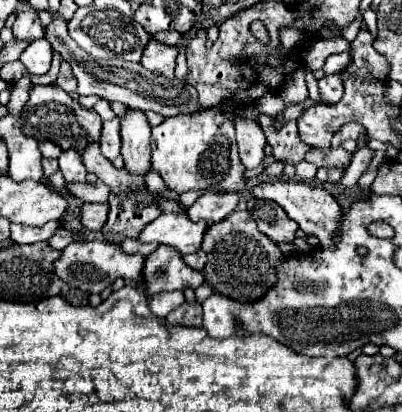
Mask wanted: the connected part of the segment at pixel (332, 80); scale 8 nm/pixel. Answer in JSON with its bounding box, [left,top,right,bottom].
[320,74,344,104]

